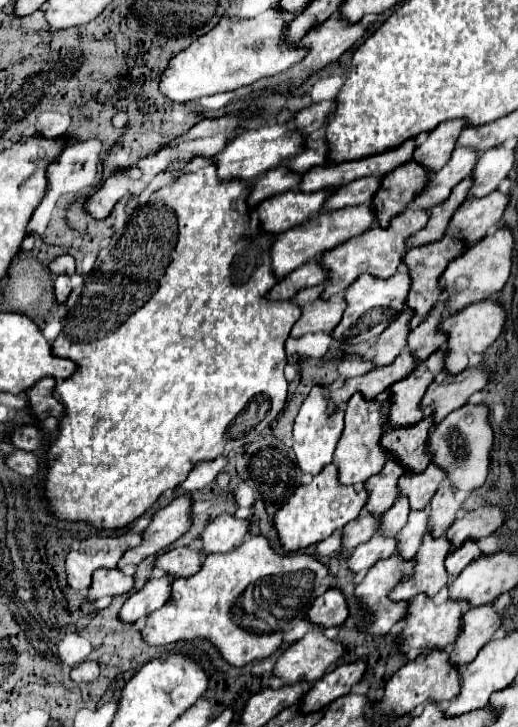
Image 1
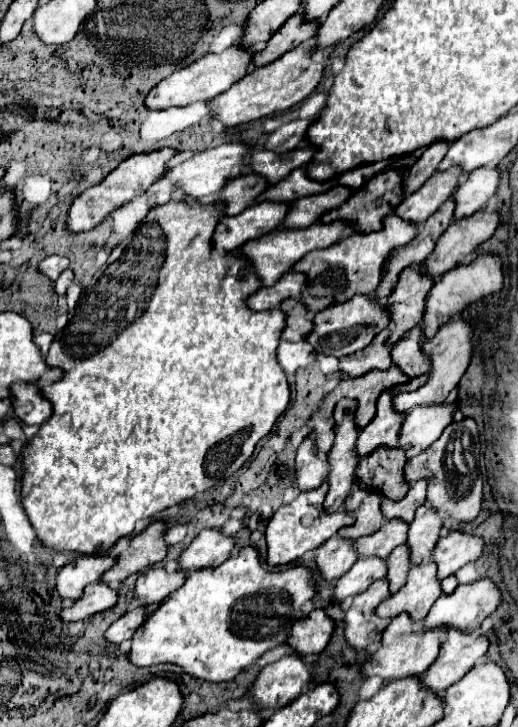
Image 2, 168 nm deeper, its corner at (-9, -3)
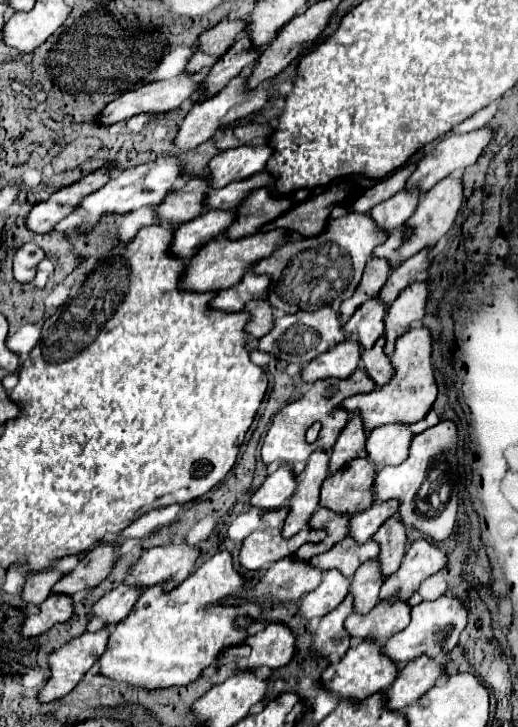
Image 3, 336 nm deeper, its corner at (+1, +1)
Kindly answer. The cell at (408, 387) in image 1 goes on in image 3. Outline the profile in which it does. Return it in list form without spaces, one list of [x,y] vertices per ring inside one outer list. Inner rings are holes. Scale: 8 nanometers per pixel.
[[[354,412],[332,448],[330,472],[346,466],[352,458],[366,458],[366,436],[368,432],[362,428],[362,418]]]

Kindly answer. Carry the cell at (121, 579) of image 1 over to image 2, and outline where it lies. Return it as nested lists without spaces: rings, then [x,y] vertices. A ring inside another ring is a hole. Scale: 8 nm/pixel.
[[[88,584],[88,588],[84,588],[82,596],[68,608],[62,608],[60,612],[60,620],[62,622],[76,622],[76,620],[86,620],[98,612],[104,612],[108,608],[112,608],[118,600],[116,590],[110,590],[108,584]]]

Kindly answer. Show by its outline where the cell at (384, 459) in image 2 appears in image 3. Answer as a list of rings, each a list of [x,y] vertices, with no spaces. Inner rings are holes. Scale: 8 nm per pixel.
[[[354,458],[346,468],[326,478],[320,492],[320,504],[334,512],[356,514],[374,504],[376,468],[366,458]]]

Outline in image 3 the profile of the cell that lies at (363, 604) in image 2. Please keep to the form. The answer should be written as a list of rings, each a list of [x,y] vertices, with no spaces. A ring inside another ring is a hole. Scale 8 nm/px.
[[[346,596],[340,606],[336,606],[332,612],[328,612],[316,634],[314,634],[314,652],[320,656],[330,658],[332,662],[338,662],[342,654],[346,654],[346,650],[350,648],[350,634],[344,628],[346,618],[354,612],[354,604],[352,604],[352,596]]]

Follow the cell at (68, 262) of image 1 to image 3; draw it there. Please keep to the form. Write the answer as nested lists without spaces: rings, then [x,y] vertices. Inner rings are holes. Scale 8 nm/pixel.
[[[24,244],[18,248],[14,256],[14,278],[18,282],[32,282],[34,280],[34,268],[38,260],[44,260],[46,254],[40,246],[36,244]]]

